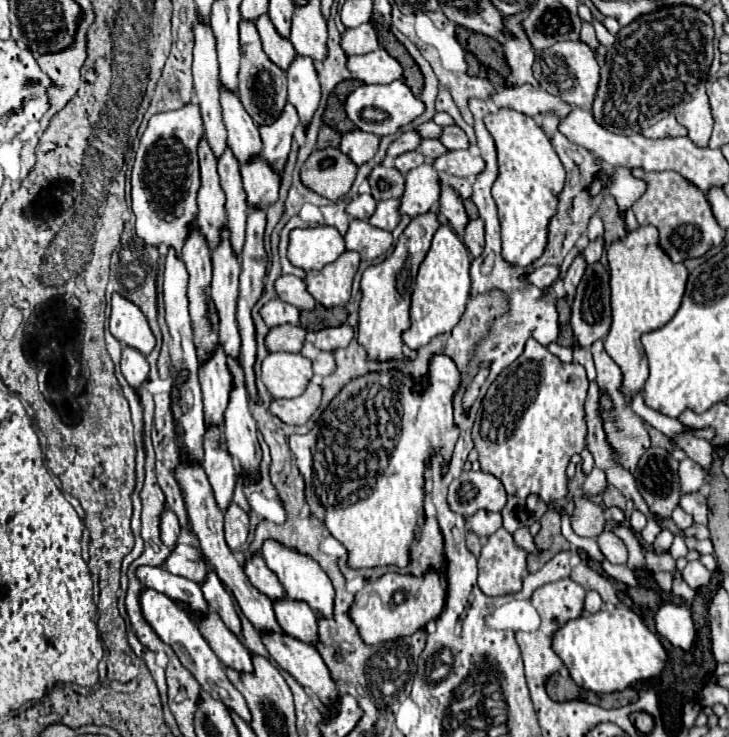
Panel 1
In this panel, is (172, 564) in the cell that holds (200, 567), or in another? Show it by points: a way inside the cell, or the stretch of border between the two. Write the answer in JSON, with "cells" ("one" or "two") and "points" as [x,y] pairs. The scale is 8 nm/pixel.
{"cells":"one","points":[[186,565]]}

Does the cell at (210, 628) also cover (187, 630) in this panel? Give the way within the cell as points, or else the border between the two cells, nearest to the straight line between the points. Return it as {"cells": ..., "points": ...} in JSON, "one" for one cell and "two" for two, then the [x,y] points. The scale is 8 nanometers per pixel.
{"cells":"two","points":[[195,618],[201,634],[226,668]]}

